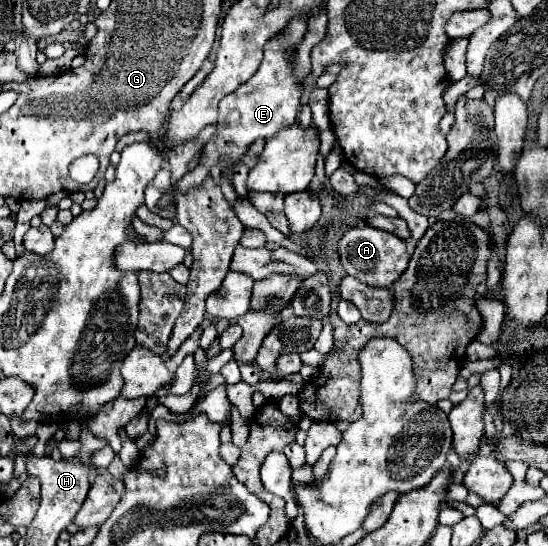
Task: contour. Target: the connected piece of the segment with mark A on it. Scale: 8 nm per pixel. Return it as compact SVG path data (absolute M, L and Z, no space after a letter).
M352 227L348 229L342 239L338 241L338 251L346 251L346 255L340 255L340 263L346 271L346 275L356 277L358 281L370 285L370 287L384 287L390 289L392 283L404 273L410 261L410 251L404 239L396 237L394 233L380 231L376 227Z

